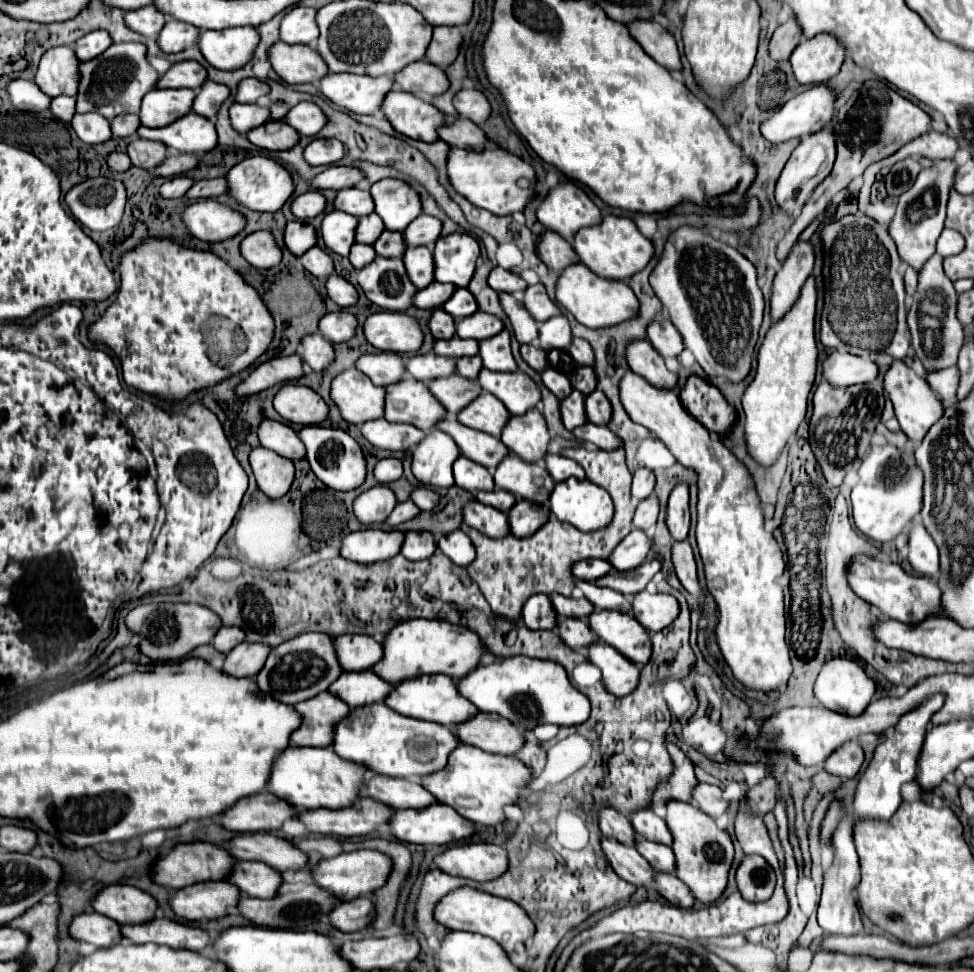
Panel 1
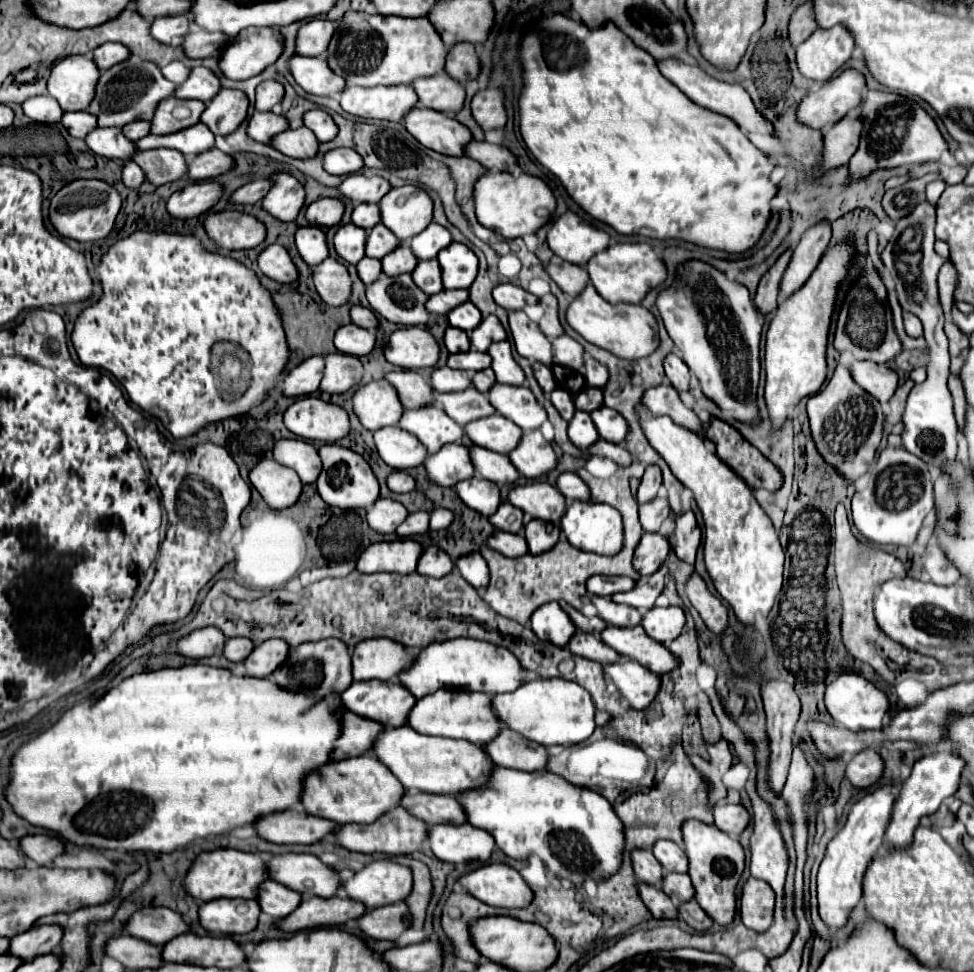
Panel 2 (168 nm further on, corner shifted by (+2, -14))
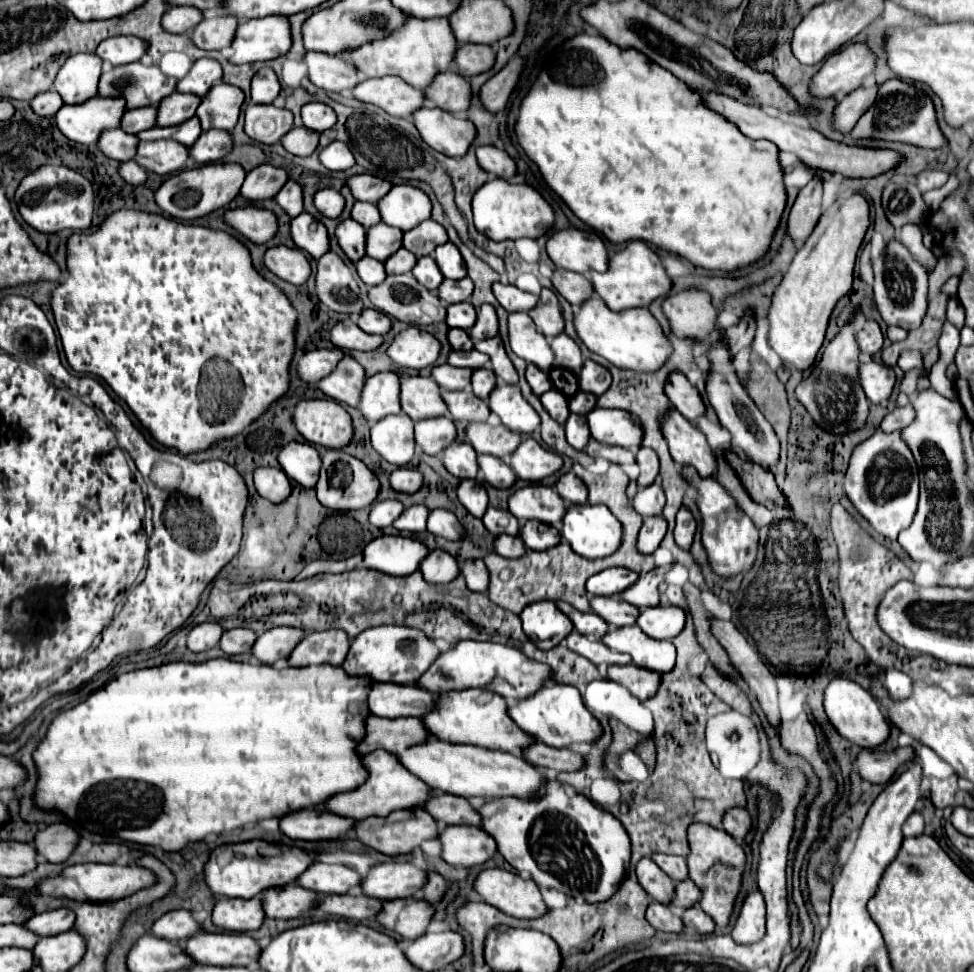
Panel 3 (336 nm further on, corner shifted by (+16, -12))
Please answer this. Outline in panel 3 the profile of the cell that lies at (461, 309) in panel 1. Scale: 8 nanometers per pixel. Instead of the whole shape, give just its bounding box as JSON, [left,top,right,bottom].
[446,301,476,329]

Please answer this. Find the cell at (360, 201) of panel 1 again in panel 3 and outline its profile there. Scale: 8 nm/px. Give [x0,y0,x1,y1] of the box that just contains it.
[352,201,382,229]

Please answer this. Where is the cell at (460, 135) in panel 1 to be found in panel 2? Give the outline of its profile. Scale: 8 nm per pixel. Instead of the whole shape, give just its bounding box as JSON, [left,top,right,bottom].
[464,141,518,171]

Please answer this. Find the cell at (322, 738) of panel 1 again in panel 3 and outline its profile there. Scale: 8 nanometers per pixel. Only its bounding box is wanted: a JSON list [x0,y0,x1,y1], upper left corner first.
[358,717,430,755]

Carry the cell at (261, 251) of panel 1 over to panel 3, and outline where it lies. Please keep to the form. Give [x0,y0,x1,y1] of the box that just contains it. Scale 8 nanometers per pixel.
[264,245,312,285]

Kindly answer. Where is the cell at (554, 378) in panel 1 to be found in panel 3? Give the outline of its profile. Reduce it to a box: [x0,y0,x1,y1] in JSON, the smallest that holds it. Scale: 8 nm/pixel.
[540,389,570,425]

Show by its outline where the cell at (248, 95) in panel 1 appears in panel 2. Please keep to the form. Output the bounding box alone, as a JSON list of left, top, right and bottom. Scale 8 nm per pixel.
[254,81,284,111]

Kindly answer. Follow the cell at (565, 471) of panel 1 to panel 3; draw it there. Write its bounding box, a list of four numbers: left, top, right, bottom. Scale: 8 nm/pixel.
[556,471,588,503]

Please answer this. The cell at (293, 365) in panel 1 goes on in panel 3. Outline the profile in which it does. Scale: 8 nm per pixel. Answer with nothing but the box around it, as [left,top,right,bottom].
[298,349,346,383]

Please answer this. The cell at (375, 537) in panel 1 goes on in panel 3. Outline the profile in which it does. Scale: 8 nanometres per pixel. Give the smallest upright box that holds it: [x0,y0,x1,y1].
[364,535,428,575]

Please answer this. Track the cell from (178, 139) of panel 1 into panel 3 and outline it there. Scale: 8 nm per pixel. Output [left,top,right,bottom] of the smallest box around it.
[138,117,202,147]

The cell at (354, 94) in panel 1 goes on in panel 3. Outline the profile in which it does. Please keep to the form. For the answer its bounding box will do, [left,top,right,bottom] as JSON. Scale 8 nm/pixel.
[354,77,426,119]

